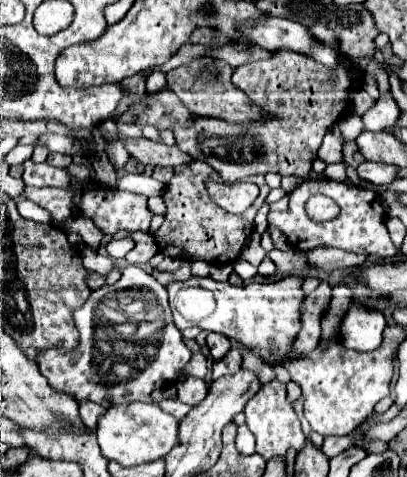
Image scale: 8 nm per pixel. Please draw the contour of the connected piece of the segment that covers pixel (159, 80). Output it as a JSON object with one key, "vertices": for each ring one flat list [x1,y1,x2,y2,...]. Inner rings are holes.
{"vertices":[[154,71,146,80,147,93,160,91,166,86,166,73,162,71]]}

